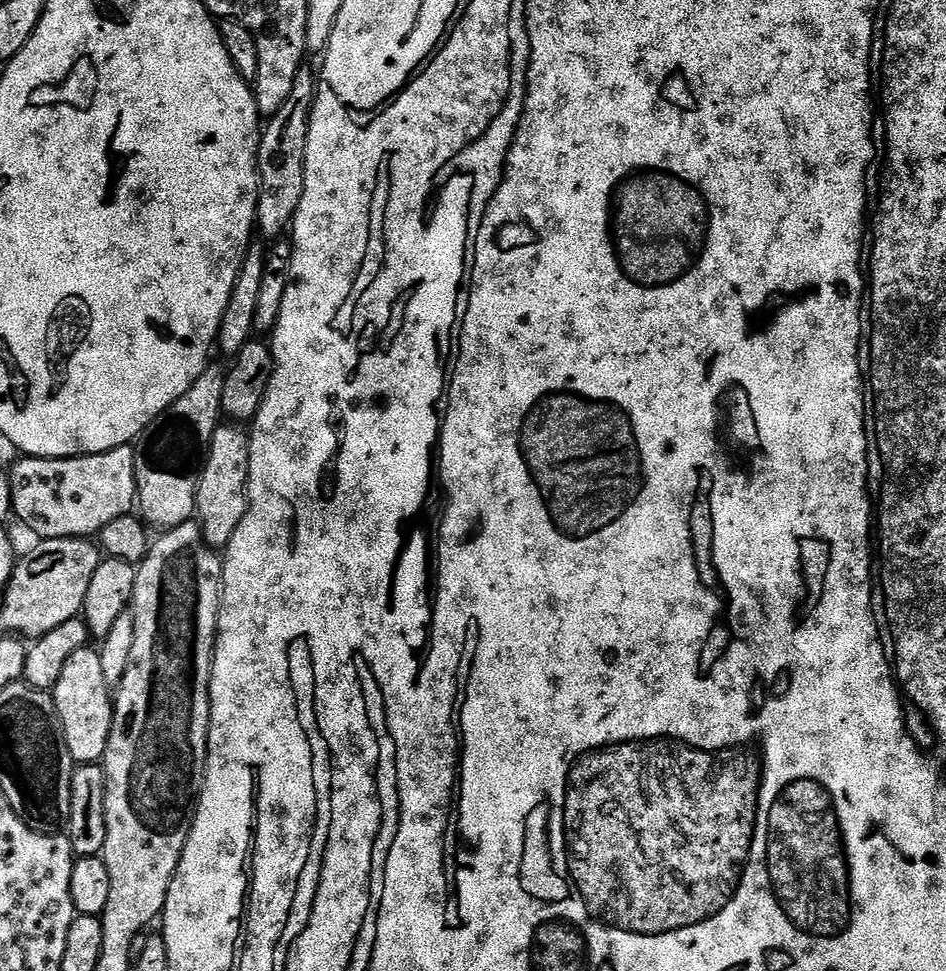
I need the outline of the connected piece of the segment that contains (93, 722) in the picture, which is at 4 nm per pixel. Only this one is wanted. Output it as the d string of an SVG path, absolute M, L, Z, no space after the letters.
M85 646L70 654L66 666L62 666L62 674L54 689L54 699L56 717L60 719L60 729L64 732L64 741L73 761L77 765L103 761L112 729L114 696L102 674L102 658L95 647Z

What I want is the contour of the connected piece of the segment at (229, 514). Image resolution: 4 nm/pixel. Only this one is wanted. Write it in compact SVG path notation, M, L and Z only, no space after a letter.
M232 422L219 425L210 442L208 460L204 464L204 473L200 476L200 485L196 495L195 519L200 525L204 541L217 550L227 548L238 522L248 509L248 475L250 474L250 450L248 449L249 433L243 427Z

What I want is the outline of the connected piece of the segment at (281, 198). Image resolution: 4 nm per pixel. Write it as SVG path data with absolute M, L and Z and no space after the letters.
M301 70L294 78L294 90L286 98L282 110L263 125L260 133L260 197L256 211L256 228L264 236L280 236L289 231L296 217L298 202L302 202L304 189L304 163L312 102L316 98L318 80L308 70Z

